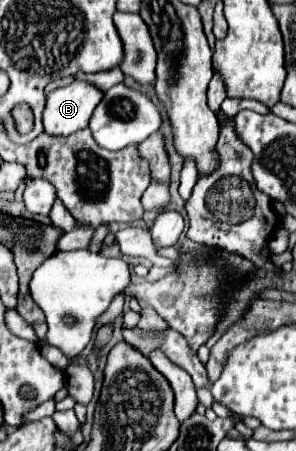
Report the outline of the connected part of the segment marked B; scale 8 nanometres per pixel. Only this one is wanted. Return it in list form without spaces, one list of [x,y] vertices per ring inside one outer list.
[[[73,81],[71,85],[55,89],[49,93],[43,111],[45,131],[51,135],[71,135],[85,129],[101,97],[103,93],[87,81]]]

